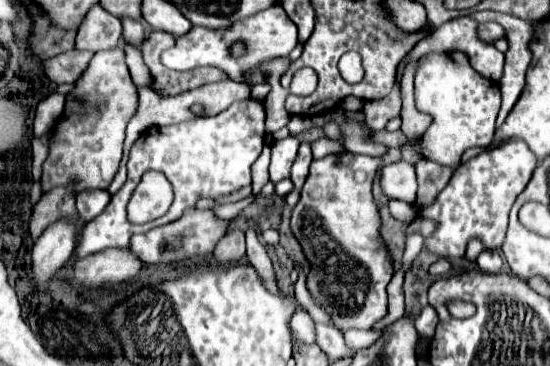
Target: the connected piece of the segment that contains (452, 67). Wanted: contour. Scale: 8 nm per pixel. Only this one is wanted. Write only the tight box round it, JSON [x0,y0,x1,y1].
[415,51,501,167]

